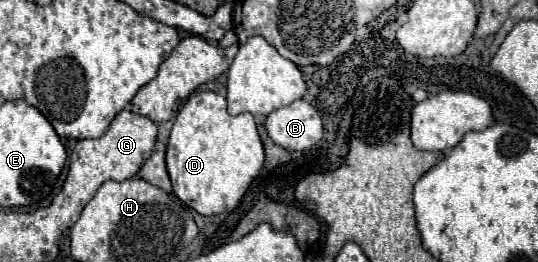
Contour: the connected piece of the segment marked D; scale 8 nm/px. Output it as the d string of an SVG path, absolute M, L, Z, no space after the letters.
M198 91L192 93L182 109L178 111L168 145L166 145L166 169L174 187L174 193L182 203L198 211L200 215L218 215L228 209L236 209L250 183L258 177L264 163L264 149L258 137L256 121L250 113L240 113L236 117L228 115L226 99L214 91Z

